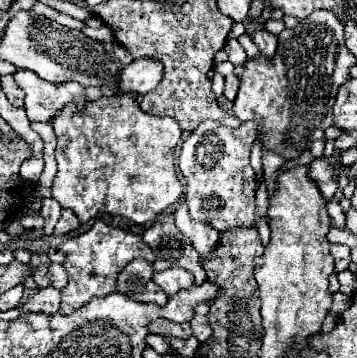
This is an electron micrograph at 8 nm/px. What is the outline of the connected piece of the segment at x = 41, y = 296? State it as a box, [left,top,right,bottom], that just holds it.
[21,286,61,314]

